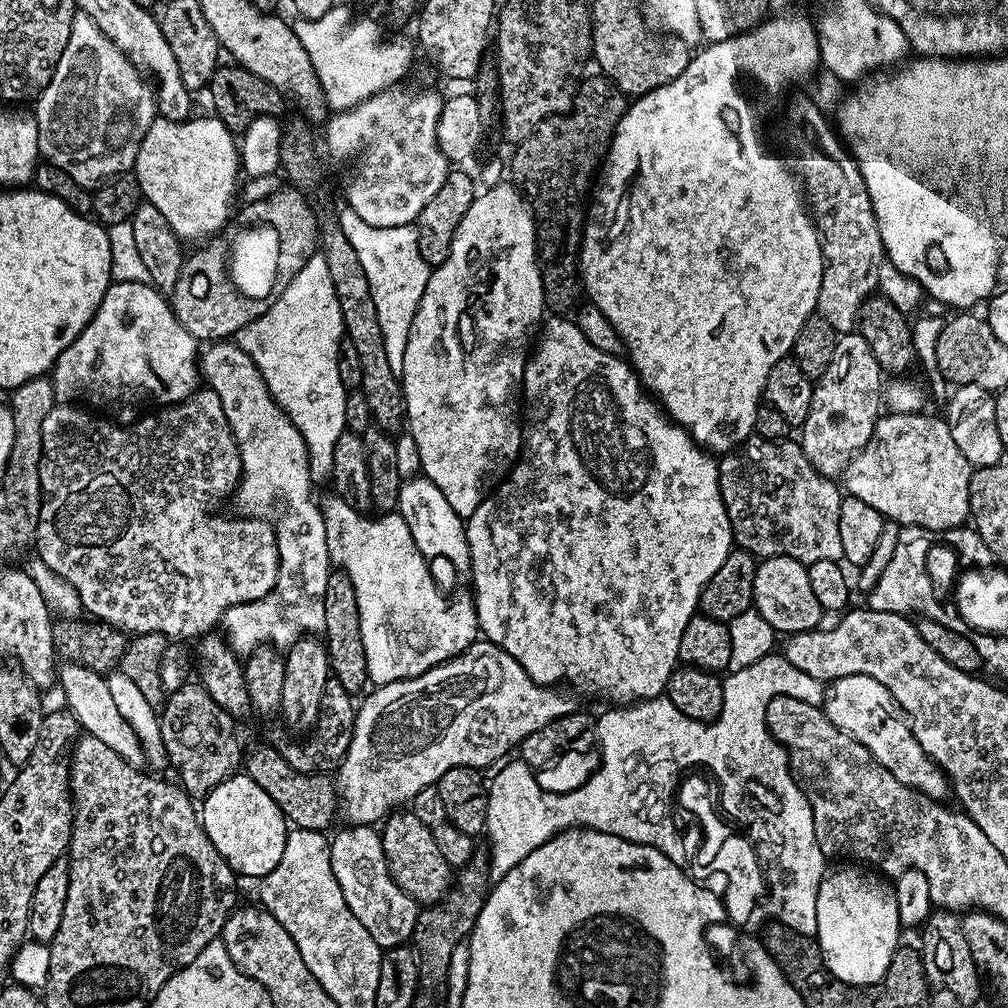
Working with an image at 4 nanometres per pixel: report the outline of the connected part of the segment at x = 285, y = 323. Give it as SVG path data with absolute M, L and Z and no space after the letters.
M322 254L311 256L294 274L294 278L269 303L262 315L250 322L243 330L236 333L234 342L258 366L270 394L278 402L278 406L298 426L302 438L308 447L308 461L313 485L328 484L334 470L334 446L338 438L346 431L346 398L348 392L342 386L342 378L338 378L338 350L344 336L342 310L338 306L338 298L334 290L334 282L330 278L330 266Z

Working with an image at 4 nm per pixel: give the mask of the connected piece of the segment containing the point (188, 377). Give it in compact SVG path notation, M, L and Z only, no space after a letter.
M117 280L108 285L106 294L102 298L102 302L98 306L98 310L92 315L92 321L82 330L82 334L78 334L78 338L74 338L74 342L70 342L70 346L66 346L66 350L62 350L62 354L56 359L56 364L50 373L50 379L54 386L54 394L57 401L62 404L77 404L87 406L92 410L100 410L96 408L105 408L108 412L117 412L119 419L124 422L132 422L137 419L139 410L143 404L156 404L152 406L167 406L169 404L181 404L187 396L197 391L196 376L198 380L198 341L196 341L189 332L182 326L182 322L178 322L178 318L172 312L171 303L166 299L165 293L152 284L143 284L142 282L122 282Z

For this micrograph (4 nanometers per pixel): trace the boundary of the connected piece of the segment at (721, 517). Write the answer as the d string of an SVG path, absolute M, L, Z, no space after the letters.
M560 314L549 315L543 321L538 336L541 340L535 341L528 365L524 367L520 459L495 491L485 495L478 510L474 510L474 514L466 520L476 623L483 639L496 644L510 658L518 661L535 684L560 686L565 680L584 692L605 696L616 706L654 700L665 695L670 674L678 667L682 630L686 630L686 622L697 615L702 590L710 578L718 574L718 566L726 562L734 548L730 518L719 493L717 461L692 441L687 428L681 428L669 418L641 384L640 377L627 359L617 354L606 354L598 350L598 346L590 346L590 338L582 334L575 319Z

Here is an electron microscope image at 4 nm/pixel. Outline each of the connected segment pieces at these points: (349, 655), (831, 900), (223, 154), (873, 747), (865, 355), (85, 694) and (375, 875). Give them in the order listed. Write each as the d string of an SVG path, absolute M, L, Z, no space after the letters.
M343 570L329 571L326 578L324 609L326 618L324 619L322 639L325 648L328 649L328 667L331 679L342 682L344 689L350 693L363 693L364 684L369 683L366 670L366 646L362 646L362 622L358 614L358 594L354 594L354 582L350 582L347 572Z
M864 866L852 867L856 868L829 871L820 883L816 939L824 955L824 964L833 976L857 986L877 984L901 943L896 890L883 875Z
M215 114L181 121L157 115L138 146L134 175L140 183L140 195L166 218L170 230L181 241L207 241L233 215L232 199L238 196L242 171L237 137L232 137L224 123Z
M869 676L838 678L827 685L822 707L824 713L830 718L830 722L834 722L834 726L838 726L840 732L854 738L862 746L866 746L866 750L870 750L873 758L882 766L886 766L886 770L890 770L890 774L894 774L894 778L898 778L898 782L916 789L917 792L926 793L933 800L943 801L944 795L949 795L950 781L944 775L944 769L937 768L936 763L926 754L926 750L922 750L922 746L918 746L918 738L914 738L912 727L909 726L904 712L896 704L890 690L886 690L886 686L882 686L882 682L874 682L874 678Z
M859 331L845 332L839 337L834 346L834 358L830 366L826 366L826 374L822 374L815 381L810 402L810 414L806 414L804 427L799 429L798 441L806 458L822 475L836 478L848 467L850 461L856 457L870 442L876 429L876 421L882 415L882 369L878 358L874 358L874 350L866 342L866 338Z
M68 662L59 669L58 688L64 691L64 700L67 711L72 713L72 717L80 723L81 729L87 735L98 738L98 742L106 742L114 754L118 754L126 762L130 762L135 768L143 769L146 764L144 747L140 744L138 734L122 718L122 713L118 711L117 704L114 703L114 697L110 694L110 686L107 679L101 673L95 672L80 662Z
M348 826L345 832L340 832L331 837L332 853L330 862L334 870L334 878L338 878L338 886L342 890L342 899L346 906L362 922L362 926L370 932L370 936L378 944L380 949L398 948L407 945L412 938L412 931L416 925L418 905L411 896L392 881L388 875L388 869L384 866L384 852L380 848L380 832L372 826Z

